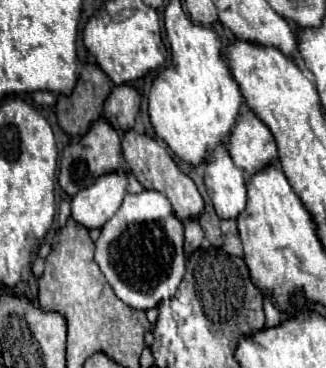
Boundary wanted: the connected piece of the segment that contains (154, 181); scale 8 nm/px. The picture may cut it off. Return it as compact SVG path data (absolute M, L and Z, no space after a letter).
M133 130L123 134L121 144L123 144L123 158L125 158L127 166L129 166L129 170L135 174L135 178L143 184L143 188L157 190L163 196L167 196L167 200L173 206L175 216L181 222L191 220L191 218L197 220L203 214L205 206L203 206L203 198L201 198L197 186L193 184L193 180L187 174L183 174L179 170L179 166L173 162L173 158L169 156L169 152L163 146L159 146L151 136L147 136L147 134L141 136L141 134L133 132Z

